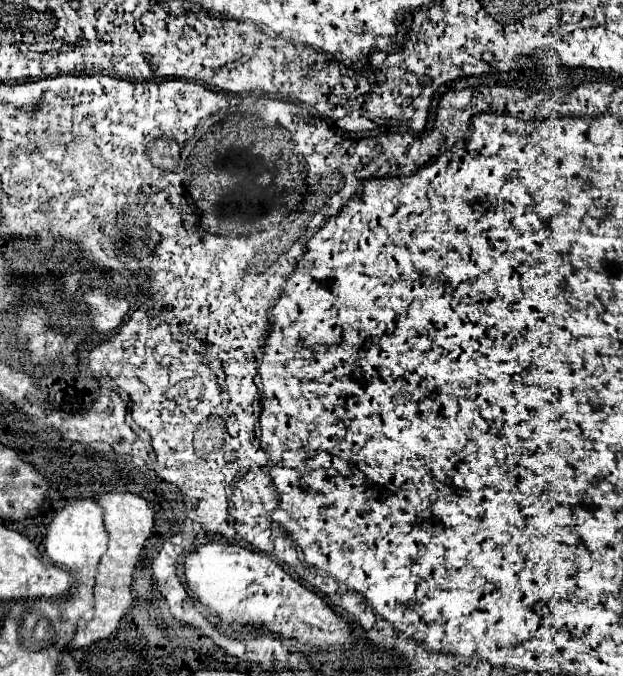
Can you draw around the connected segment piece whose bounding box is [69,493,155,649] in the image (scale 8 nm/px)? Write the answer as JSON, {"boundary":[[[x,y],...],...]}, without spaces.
{"boundary":[[[101,493],[95,497],[95,501],[99,501],[99,507],[103,509],[103,523],[109,535],[109,543],[107,543],[107,553],[99,561],[97,575],[95,575],[95,587],[93,587],[95,615],[89,621],[79,619],[77,633],[73,635],[69,649],[91,645],[103,637],[109,637],[119,627],[121,617],[127,613],[127,609],[133,603],[131,579],[133,579],[137,557],[145,541],[151,537],[153,525],[155,525],[153,511],[147,505],[147,501],[133,493]]]}

